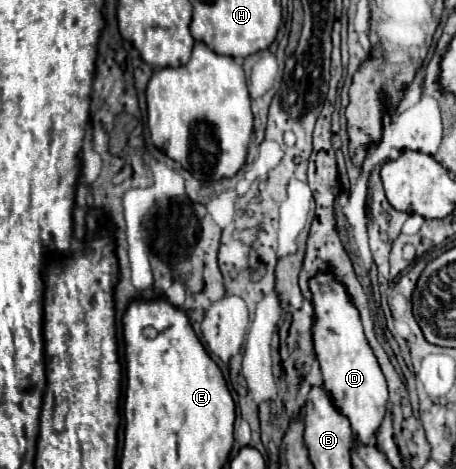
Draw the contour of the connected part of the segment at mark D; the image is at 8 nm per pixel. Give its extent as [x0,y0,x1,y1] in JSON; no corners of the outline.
[310,272,388,444]

